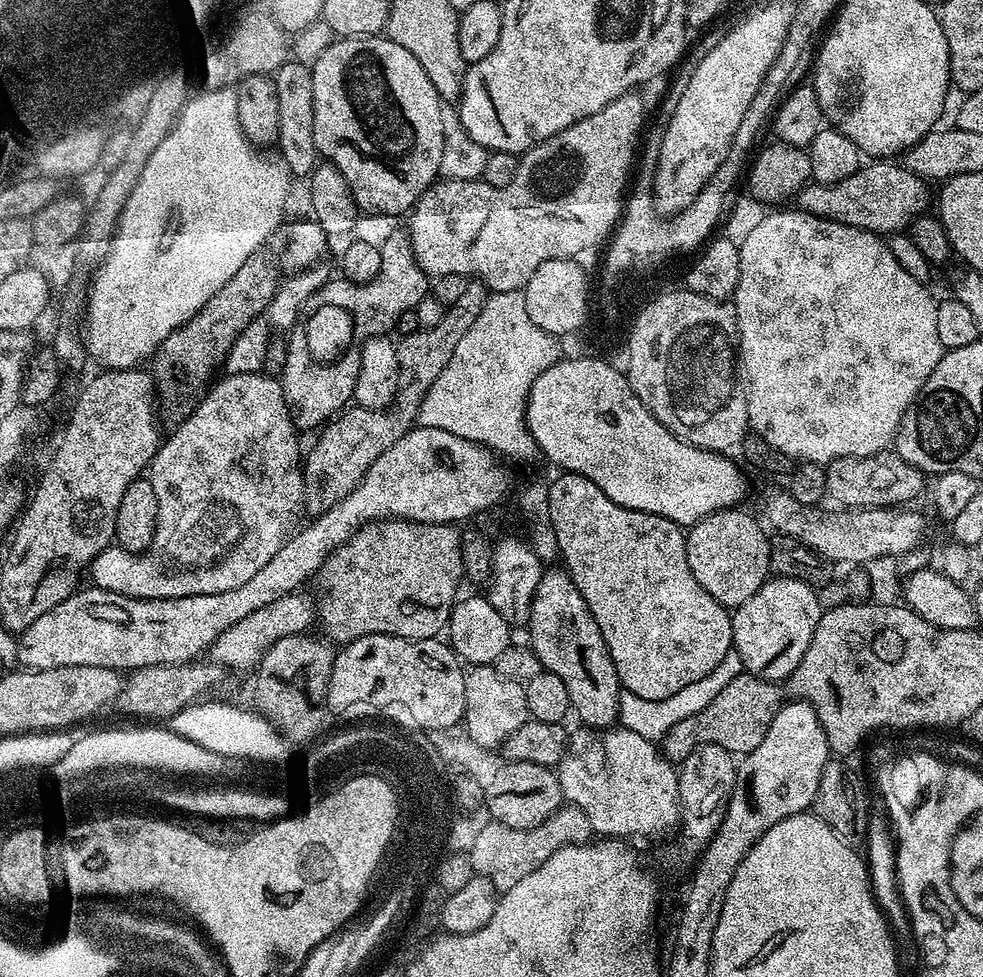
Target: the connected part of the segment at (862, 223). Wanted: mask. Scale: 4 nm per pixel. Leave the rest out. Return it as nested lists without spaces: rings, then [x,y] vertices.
[[[896,162],[865,163],[850,178],[837,184],[809,183],[798,197],[805,212],[834,222],[849,224],[867,232],[885,234],[909,227],[921,214],[927,213],[929,185],[915,176],[909,168]]]

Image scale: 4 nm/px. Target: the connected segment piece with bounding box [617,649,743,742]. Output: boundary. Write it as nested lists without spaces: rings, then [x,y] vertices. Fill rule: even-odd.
[[[735,649],[727,652],[722,658],[718,666],[714,666],[708,674],[702,679],[695,682],[690,682],[689,686],[684,686],[678,693],[671,695],[668,699],[648,700],[638,698],[632,692],[621,691],[619,702],[619,714],[617,716],[619,725],[639,734],[642,738],[656,742],[663,739],[674,723],[688,718],[691,714],[696,714],[703,707],[708,706],[714,700],[715,695],[719,693],[730,682],[743,672],[743,664],[741,656],[738,655]]]

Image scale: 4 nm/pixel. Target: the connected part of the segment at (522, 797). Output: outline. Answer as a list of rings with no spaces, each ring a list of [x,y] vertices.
[[[504,762],[501,765],[492,781],[486,784],[489,814],[495,823],[511,828],[533,828],[546,822],[550,814],[562,807],[563,792],[552,768],[543,768],[534,762]]]

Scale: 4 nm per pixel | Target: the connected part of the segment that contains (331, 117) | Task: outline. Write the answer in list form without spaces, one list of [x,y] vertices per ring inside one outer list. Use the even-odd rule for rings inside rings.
[[[380,36],[337,38],[332,41],[326,54],[322,54],[322,58],[318,58],[318,62],[311,65],[311,70],[314,78],[314,146],[317,153],[321,157],[327,158],[346,178],[346,182],[356,199],[357,209],[361,213],[394,215],[399,218],[411,213],[412,209],[416,207],[416,203],[420,201],[420,195],[440,176],[444,129],[446,127],[444,112],[440,109],[442,107],[440,95],[434,90],[434,82],[430,82],[430,78],[426,78],[426,70],[422,70],[418,58],[414,58],[414,54],[410,54],[410,50],[398,46],[398,42]]]

